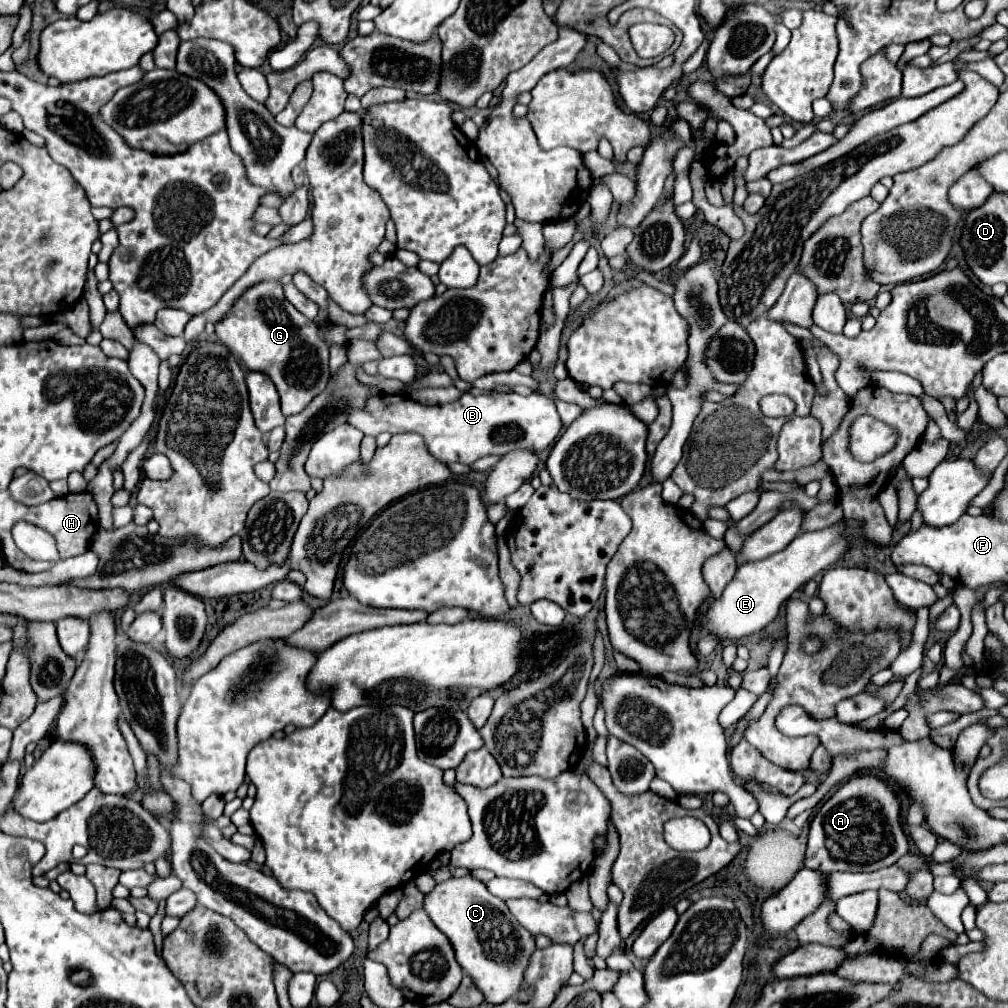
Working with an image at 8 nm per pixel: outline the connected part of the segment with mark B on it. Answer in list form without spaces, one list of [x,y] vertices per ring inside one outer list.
[[[491,391],[491,393],[483,393],[483,395],[463,393],[457,401],[447,403],[447,405],[435,405],[435,407],[419,405],[413,399],[409,399],[407,395],[383,395],[383,397],[379,395],[379,397],[371,397],[371,401],[367,401],[367,409],[363,409],[359,413],[351,413],[349,423],[371,437],[377,437],[383,431],[397,435],[397,433],[405,433],[405,429],[419,433],[425,439],[427,451],[437,461],[441,461],[441,463],[459,461],[465,465],[473,463],[475,459],[479,459],[483,455],[499,455],[501,457],[501,455],[509,453],[511,449],[521,449],[521,447],[543,451],[545,447],[549,447],[557,439],[557,435],[563,429],[563,421],[559,417],[559,413],[555,411],[555,405],[549,397],[545,397],[541,393],[531,393],[529,397],[521,397],[517,393],[499,393],[499,391]]]

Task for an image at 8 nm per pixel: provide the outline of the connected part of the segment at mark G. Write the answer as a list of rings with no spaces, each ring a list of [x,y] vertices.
[[[259,281],[247,287],[227,315],[215,323],[215,333],[247,369],[263,371],[275,381],[285,417],[301,413],[329,383],[329,347],[319,339],[315,321],[303,317],[285,299],[281,281]]]

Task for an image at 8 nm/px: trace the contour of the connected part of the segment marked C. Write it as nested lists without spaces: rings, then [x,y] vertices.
[[[471,875],[449,877],[447,881],[437,883],[433,891],[425,895],[423,909],[435,927],[449,937],[459,965],[473,977],[489,1003],[499,1005],[511,995],[517,995],[519,1001],[529,999],[531,991],[521,991],[521,981],[527,961],[535,951],[535,939],[531,933],[527,933],[527,929],[517,925],[507,903],[495,897],[485,883]]]

